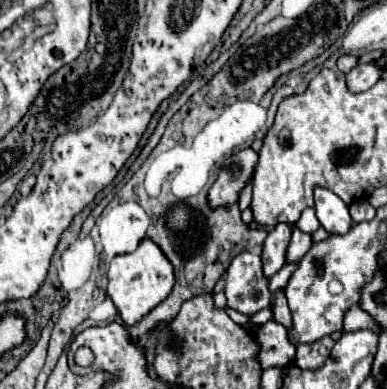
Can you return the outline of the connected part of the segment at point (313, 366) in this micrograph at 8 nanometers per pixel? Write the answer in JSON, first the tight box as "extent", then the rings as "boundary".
{"extent":[295,336,333,370],"boundary":[[[325,336],[313,344],[305,344],[305,346],[297,346],[297,356],[295,356],[295,364],[299,368],[309,368],[309,370],[317,370],[323,366],[323,362],[327,360],[331,348],[333,348],[333,340],[331,336]]]}

